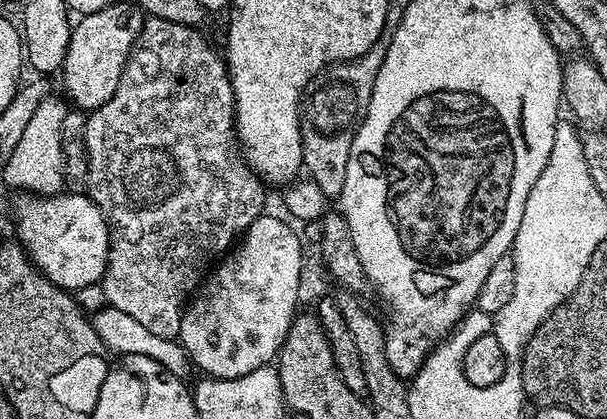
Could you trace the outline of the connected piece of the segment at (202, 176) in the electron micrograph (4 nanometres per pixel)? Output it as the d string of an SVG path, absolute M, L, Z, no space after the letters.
M152 17L144 18L139 40L131 50L131 56L127 59L125 69L121 73L117 93L113 93L113 97L109 97L105 105L101 105L87 115L85 129L85 145L89 161L86 194L90 195L91 200L98 205L107 219L111 242L109 261L101 280L105 289L107 306L121 309L121 313L129 313L129 317L145 325L145 329L166 339L178 339L183 313L193 292L202 284L212 264L242 236L249 225L253 225L257 216L264 214L263 202L267 199L266 193L263 192L265 184L247 166L247 160L243 158L243 152L235 134L235 98L231 88L231 75L227 71L224 56L220 52L218 55L211 48L210 41L201 32L203 31L189 24L175 24L173 21Z

